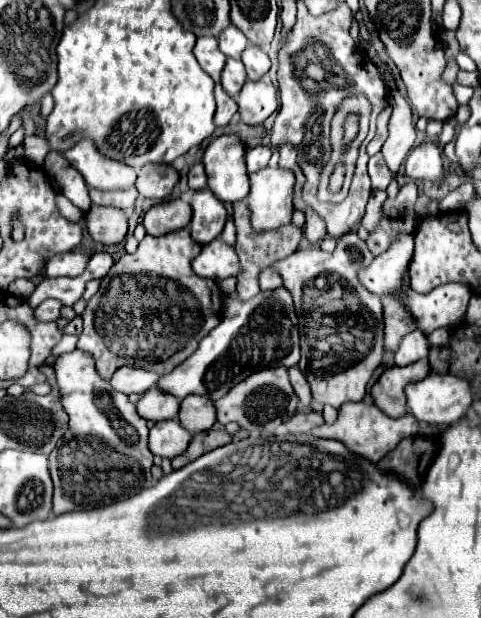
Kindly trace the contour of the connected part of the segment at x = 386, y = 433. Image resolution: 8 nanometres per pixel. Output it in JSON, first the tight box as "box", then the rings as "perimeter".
{"box":[312,402,418,462],"perimeter":[[[348,402],[340,408],[336,422],[332,424],[322,424],[320,428],[314,428],[312,434],[316,438],[334,438],[340,440],[342,444],[346,444],[348,450],[352,450],[354,454],[360,454],[364,458],[368,458],[370,462],[380,462],[390,450],[394,450],[398,446],[400,440],[408,438],[408,436],[416,436],[418,434],[418,420],[406,412],[400,418],[390,418],[386,416],[376,404],[364,404],[364,402]]]}

